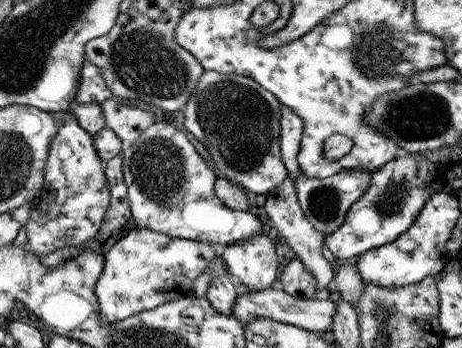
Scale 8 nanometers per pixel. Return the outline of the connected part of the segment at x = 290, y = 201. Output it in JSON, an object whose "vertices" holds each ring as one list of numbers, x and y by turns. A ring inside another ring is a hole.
{"vertices":[[286,177,278,187,266,194,264,206,268,219,272,221,279,238,285,241,290,249,296,253,296,259,300,259,302,264,316,276,316,282,318,282,316,293,324,288,333,288,332,283,335,275,332,270,332,264,324,258,321,251,322,245,325,244,324,235,306,219,306,214,304,214,305,212,300,206,299,196,297,196,295,182,290,177]]}

